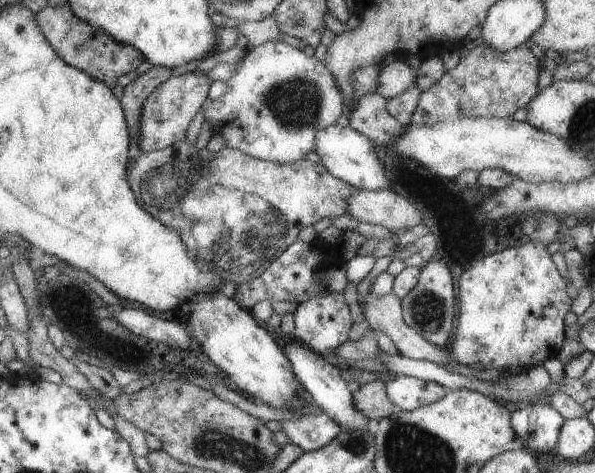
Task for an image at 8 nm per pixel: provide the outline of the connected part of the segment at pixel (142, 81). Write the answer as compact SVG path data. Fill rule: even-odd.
M159 65L151 66L145 73L139 74L133 81L130 81L122 88L120 104L124 110L124 117L127 120L128 130L131 132L132 142L129 155L136 156L141 153L137 145L137 135L139 135L139 111L147 95L151 93L166 79L171 77L171 69Z

